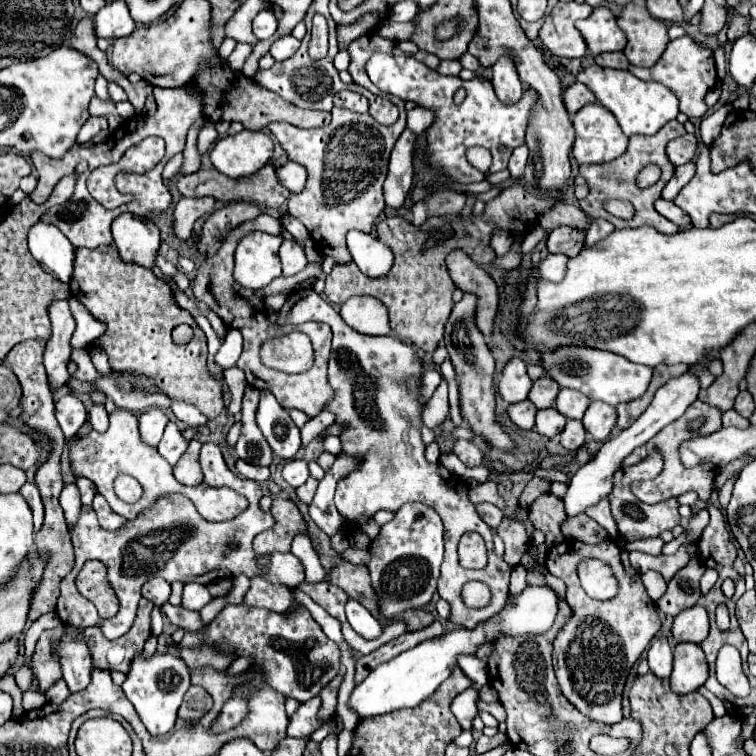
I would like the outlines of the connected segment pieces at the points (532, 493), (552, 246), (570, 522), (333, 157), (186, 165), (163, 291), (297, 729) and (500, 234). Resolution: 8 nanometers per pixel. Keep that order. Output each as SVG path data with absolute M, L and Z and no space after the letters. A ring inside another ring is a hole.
M533 477L533 479L527 483L527 487L523 489L523 493L521 493L521 499L519 499L521 507L527 509L539 495L547 493L549 487L551 487L549 481L543 481L543 479L539 479L539 477Z
M561 225L549 233L547 249L549 253L563 253L567 257L577 255L585 245L585 231Z
M581 513L579 517L567 517L561 523L561 533L565 537L573 537L577 541L583 543L599 543L603 539L611 539L605 529L601 529L593 519L589 519L585 513Z
M365 33L351 41L347 47L351 63L349 73L352 80L384 99L393 101L399 107L399 119L385 127L377 123L369 113L353 113L349 109L333 109L331 123L317 129L299 129L287 123L269 123L267 129L277 137L279 145L285 149L287 157L307 169L307 183L301 193L293 193L287 199L287 211L295 215L315 239L319 251L325 257L333 257L337 263L349 263L351 255L345 245L345 235L351 229L369 231L375 227L379 213L385 209L383 201L383 181L387 177L387 163L391 149L405 129L405 101L399 97L382 94L371 82L366 70L367 59L381 49L391 49L391 53L401 53L401 49L383 39L379 33Z
M195 123L189 129L187 145L185 145L185 151L183 151L183 165L179 169L181 175L191 175L191 173L195 173L195 169L201 167L201 159L199 159L199 153L197 153L197 135L199 135L199 123Z
M113 245L91 251L77 249L69 287L71 295L87 305L95 319L107 325L107 333L99 339L99 345L107 351L113 371L137 369L149 375L165 395L193 403L209 419L215 419L223 411L221 381L207 369L205 333L185 309L169 305L171 289L155 277L151 269L137 263L125 263ZM181 323L187 323L193 329L193 337L187 345L175 345L171 339L173 327Z
M315 697L315 699L309 699L307 703L299 705L299 709L293 713L293 717L289 719L289 725L287 725L289 737L303 737L321 727L321 723L317 721L319 703L321 703L321 699Z
M497 231L491 239L491 247L495 247L497 255L503 255L511 247L511 243L513 243L513 239L505 231Z

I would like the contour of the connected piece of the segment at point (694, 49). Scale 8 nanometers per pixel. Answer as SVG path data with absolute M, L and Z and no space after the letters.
M679 37L675 41L671 41L665 49L665 53L661 55L661 59L657 61L657 65L653 65L651 69L643 69L643 67L635 67L631 65L629 71L645 81L659 81L665 87L669 87L671 91L675 91L679 103L681 103L681 113L685 113L687 117L703 117L709 107L705 105L705 95L717 85L717 73L715 73L715 61L713 61L713 51L711 49L701 49L691 37Z

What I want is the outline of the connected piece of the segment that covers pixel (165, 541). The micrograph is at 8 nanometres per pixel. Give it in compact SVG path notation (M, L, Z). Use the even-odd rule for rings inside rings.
M203 443L201 467L203 467L203 475L207 483L227 485L235 489L237 493L243 493L249 501L249 507L231 521L211 523L211 521L205 521L197 513L189 497L181 493L171 493L171 495L159 497L149 509L143 509L133 521L127 521L121 529L105 531L99 527L97 515L91 506L82 506L79 523L71 529L75 565L71 573L63 579L61 595L57 601L57 615L63 623L71 623L73 627L83 627L83 629L99 627L107 639L117 639L125 635L135 621L135 609L141 599L141 585L149 577L163 577L167 583L173 583L173 581L189 583L189 577L191 581L197 581L197 577L211 573L211 571L227 579L233 579L243 573L249 579L259 575L259 577L265 577L269 583L285 585L289 589L295 589L305 581L303 563L293 553L271 553L267 565L257 563L259 557L253 551L253 539L257 533L275 525L273 515L261 511L259 507L261 485L257 481L249 481L233 473L225 465L223 455L215 443ZM89 559L99 559L107 567L107 583L111 585L111 589L115 591L119 599L119 611L111 619L101 619L97 613L97 607L87 597L79 595L75 587L77 571Z

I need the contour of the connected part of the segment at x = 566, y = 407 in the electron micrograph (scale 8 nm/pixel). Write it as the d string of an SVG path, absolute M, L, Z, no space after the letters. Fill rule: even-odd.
M561 389L555 401L555 409L567 419L581 419L589 407L589 397L583 397L575 389Z

